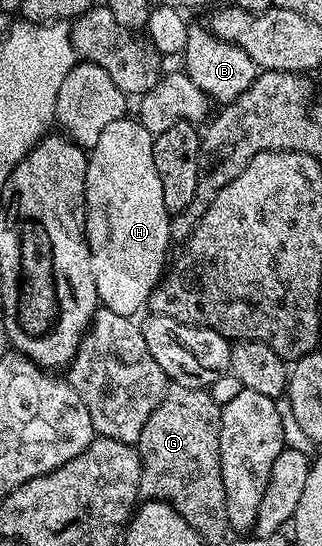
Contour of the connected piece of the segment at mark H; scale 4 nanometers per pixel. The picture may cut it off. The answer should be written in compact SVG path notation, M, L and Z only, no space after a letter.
M125 118L118 122L110 122L106 130L102 130L102 138L90 150L88 157L88 169L86 170L86 194L84 195L84 229L88 235L88 245L90 246L90 258L92 259L92 269L94 270L94 286L96 287L96 299L103 307L114 310L114 314L135 317L139 308L143 309L148 303L150 294L156 289L156 283L166 271L166 261L169 259L168 244L172 240L168 221L170 214L166 210L166 202L162 202L162 178L158 174L158 166L154 166L154 150L152 149L152 135L140 124L139 119Z

